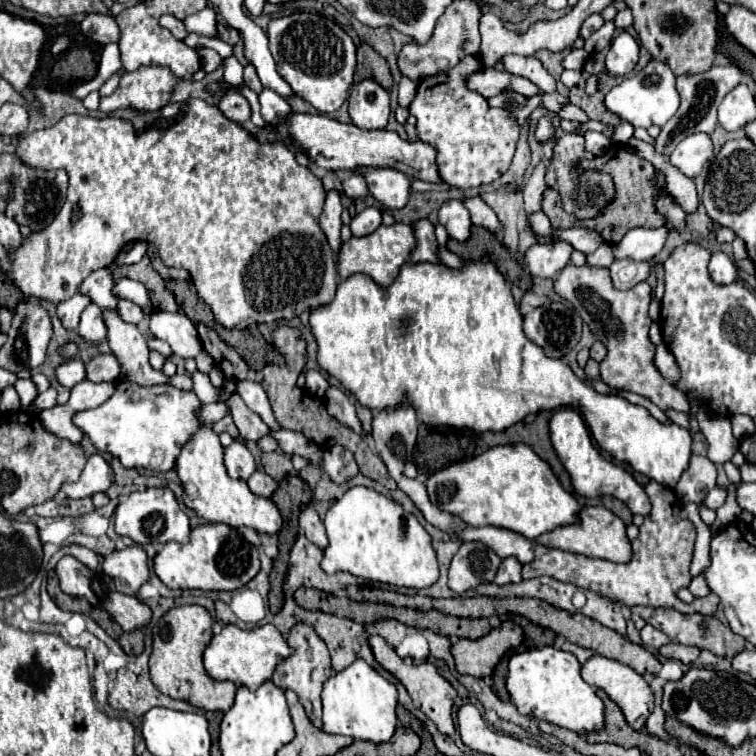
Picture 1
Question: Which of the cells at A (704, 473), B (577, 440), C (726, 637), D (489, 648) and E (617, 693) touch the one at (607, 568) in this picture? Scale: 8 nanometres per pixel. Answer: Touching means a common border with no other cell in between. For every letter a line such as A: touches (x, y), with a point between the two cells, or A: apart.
A: touches (676, 497)
B: touches (649, 500)
C: touches (673, 609)
D: apart
E: apart

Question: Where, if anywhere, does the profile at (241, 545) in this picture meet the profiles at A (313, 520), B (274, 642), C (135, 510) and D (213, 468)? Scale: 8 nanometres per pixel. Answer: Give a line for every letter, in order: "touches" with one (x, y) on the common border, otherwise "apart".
A: apart
B: apart
C: touches (179, 542)
D: touches (222, 523)

